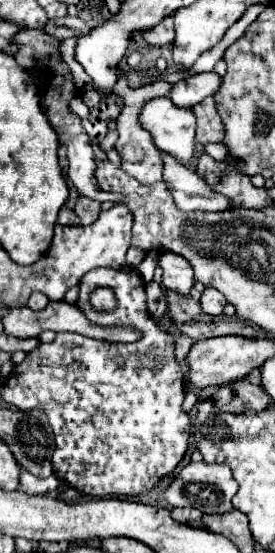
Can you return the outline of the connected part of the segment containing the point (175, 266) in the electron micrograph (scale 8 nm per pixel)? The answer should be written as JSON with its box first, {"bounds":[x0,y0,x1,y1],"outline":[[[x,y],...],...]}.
{"bounds":[159,253,195,295],"outline":[[[163,253],[159,255],[159,265],[163,269],[163,287],[179,295],[189,295],[195,285],[189,261],[175,253]]]}

